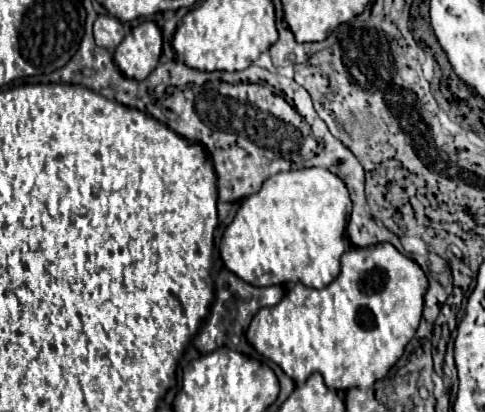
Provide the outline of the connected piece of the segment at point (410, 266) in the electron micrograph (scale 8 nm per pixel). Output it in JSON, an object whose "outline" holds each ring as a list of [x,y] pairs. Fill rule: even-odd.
{"outline":[[[383,244],[383,264],[373,262],[375,248],[351,248],[341,256],[341,274],[323,290],[307,288],[297,282],[273,308],[261,308],[247,328],[247,342],[261,354],[269,358],[297,384],[319,372],[325,378],[325,386],[331,390],[347,388],[369,388],[373,382],[385,378],[389,368],[401,358],[407,342],[413,338],[421,314],[423,314],[423,296],[429,288],[425,272],[419,264],[405,254],[401,254],[393,244]]]}

